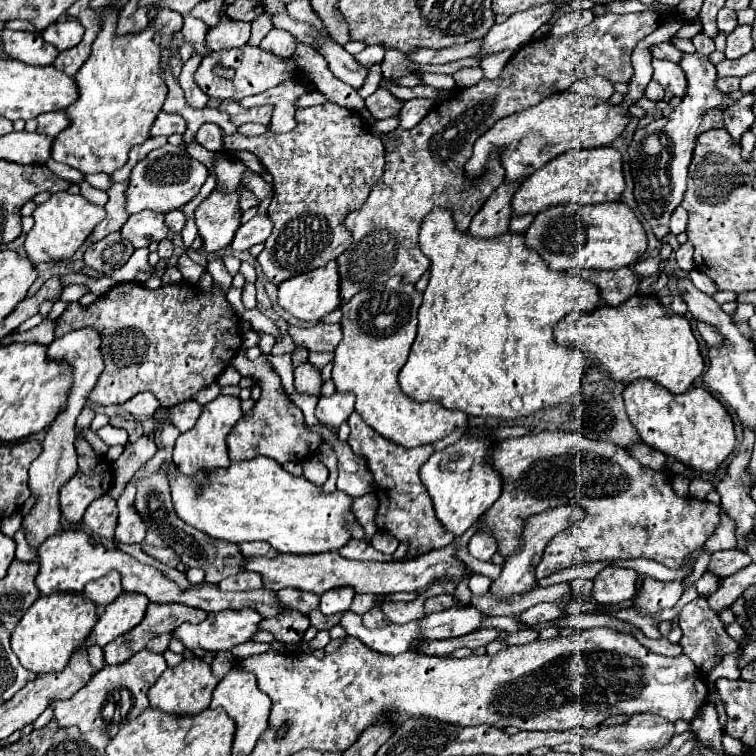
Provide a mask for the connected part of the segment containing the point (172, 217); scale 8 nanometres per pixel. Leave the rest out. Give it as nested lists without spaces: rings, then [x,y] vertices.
[[[174,210],[170,214],[166,214],[166,226],[172,230],[172,232],[182,232],[186,224],[186,216],[182,210]]]

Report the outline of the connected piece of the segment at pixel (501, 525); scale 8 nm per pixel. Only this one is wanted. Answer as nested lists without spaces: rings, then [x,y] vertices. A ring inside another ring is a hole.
[[[538,432],[522,438],[508,438],[500,444],[494,444],[490,458],[494,468],[500,472],[504,488],[498,502],[481,517],[480,530],[490,532],[498,540],[498,550],[506,558],[520,546],[522,526],[528,516],[544,512],[548,508],[560,504],[580,504],[588,510],[588,516],[578,524],[566,528],[558,536],[554,536],[540,564],[536,566],[536,578],[546,578],[564,568],[596,562],[596,560],[618,560],[618,558],[650,558],[668,568],[678,568],[682,560],[704,546],[708,536],[720,522],[720,506],[696,500],[696,498],[680,498],[670,486],[670,476],[662,470],[652,470],[642,466],[638,460],[630,456],[628,450],[614,446],[614,442],[590,440],[578,432]]]

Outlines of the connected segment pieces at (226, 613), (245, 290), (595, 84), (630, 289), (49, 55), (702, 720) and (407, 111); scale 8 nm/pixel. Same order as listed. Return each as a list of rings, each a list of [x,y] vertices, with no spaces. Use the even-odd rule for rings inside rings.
[[[250,608],[222,610],[208,614],[208,618],[200,624],[182,624],[172,632],[172,636],[182,640],[186,648],[220,652],[252,640],[260,622],[262,616]]]
[[[244,282],[242,286],[242,302],[246,308],[256,308],[256,286],[252,282]]]
[[[592,76],[592,78],[586,78],[582,82],[576,82],[574,88],[570,88],[572,92],[580,92],[580,94],[590,94],[590,96],[598,96],[598,98],[604,98],[608,100],[612,94],[614,94],[614,84],[606,78],[600,78],[600,76]]]
[[[630,268],[620,270],[604,270],[596,280],[600,288],[600,296],[608,306],[618,306],[626,302],[630,296],[638,292],[640,278]]]
[[[4,30],[2,46],[8,56],[34,66],[50,66],[60,54],[58,48],[46,44],[40,34],[32,34],[32,32]]]
[[[707,703],[700,714],[692,721],[692,729],[697,732],[697,737],[706,742],[713,752],[726,754],[722,746],[722,730],[718,721],[718,714],[713,704]]]
[[[412,98],[404,102],[402,112],[400,112],[400,128],[410,130],[414,128],[434,106],[434,100],[430,98]]]

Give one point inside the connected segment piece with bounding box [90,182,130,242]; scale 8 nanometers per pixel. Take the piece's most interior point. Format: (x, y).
(116, 206)

